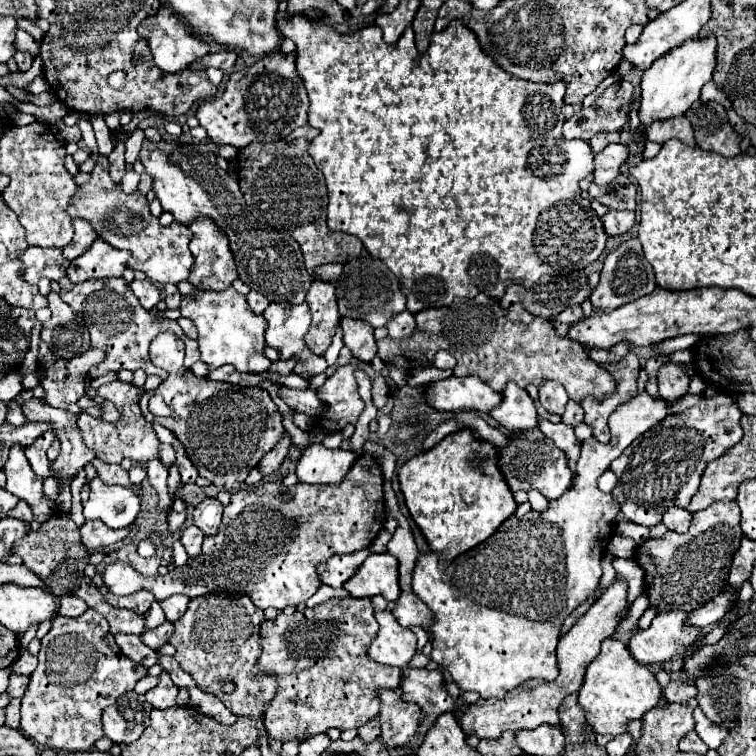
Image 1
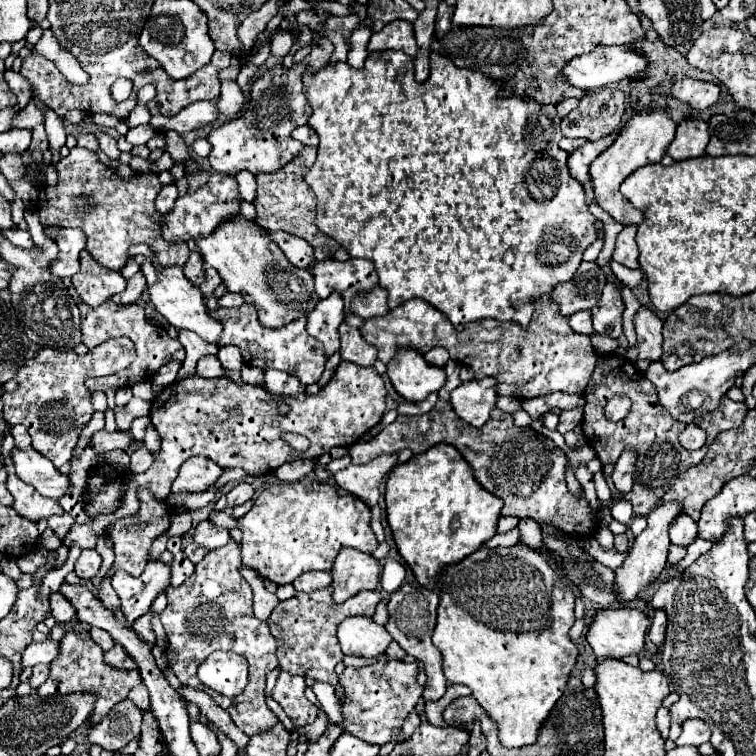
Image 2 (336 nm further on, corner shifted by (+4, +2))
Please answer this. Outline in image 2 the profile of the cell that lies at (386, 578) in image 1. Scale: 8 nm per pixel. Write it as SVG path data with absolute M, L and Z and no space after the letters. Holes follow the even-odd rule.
M340 549L332 565L334 601L344 603L364 589L378 589L380 563L370 555L356 549Z

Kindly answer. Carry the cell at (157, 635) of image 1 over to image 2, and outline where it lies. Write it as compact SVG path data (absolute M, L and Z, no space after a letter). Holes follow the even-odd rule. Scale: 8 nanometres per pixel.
M114 645L110 651L106 651L104 659L106 659L106 663L110 663L112 667L118 667L118 669L136 669L134 659L128 657L128 653L126 653L126 649L122 649L122 645Z

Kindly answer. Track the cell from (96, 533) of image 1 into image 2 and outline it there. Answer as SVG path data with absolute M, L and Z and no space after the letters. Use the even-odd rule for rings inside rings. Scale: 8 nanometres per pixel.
M84 549L76 561L76 567L74 567L74 573L80 577L80 579L92 579L98 569L100 569L100 563L102 563L102 557L98 555L96 549Z

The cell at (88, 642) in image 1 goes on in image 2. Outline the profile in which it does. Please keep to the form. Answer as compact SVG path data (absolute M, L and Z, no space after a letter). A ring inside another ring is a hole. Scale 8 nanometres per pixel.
M68 625L66 635L60 641L60 653L50 663L50 675L46 683L38 687L38 695L40 697L52 697L56 693L58 695L70 695L70 693L94 695L94 711L86 719L86 727L90 729L90 725L98 725L98 721L102 721L102 717L106 717L106 713L118 701L122 701L132 687L140 683L142 683L142 677L136 669L126 671L126 669L114 669L112 665L106 665L104 651L100 649L100 645L94 645L88 629L84 629L82 625Z

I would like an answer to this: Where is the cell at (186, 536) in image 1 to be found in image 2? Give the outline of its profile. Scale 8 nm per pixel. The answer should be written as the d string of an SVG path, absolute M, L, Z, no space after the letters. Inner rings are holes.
M202 521L202 523L196 525L192 539L200 547L218 549L218 547L222 547L222 545L226 545L230 541L230 535L228 535L226 529L220 529L214 523L210 523L210 521Z

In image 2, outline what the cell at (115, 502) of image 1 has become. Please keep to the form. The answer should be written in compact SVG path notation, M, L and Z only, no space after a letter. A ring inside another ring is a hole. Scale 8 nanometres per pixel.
M14 449L12 451L16 475L30 483L40 495L50 499L60 499L68 491L72 491L70 477L60 473L44 455L36 449Z

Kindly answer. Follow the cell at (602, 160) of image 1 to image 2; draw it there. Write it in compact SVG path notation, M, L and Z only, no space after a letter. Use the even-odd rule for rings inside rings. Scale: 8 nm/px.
M608 135L596 143L586 141L580 149L576 149L570 157L568 157L568 169L572 173L574 179L578 179L582 185L590 183L590 163L604 153L610 145L614 143L614 135Z

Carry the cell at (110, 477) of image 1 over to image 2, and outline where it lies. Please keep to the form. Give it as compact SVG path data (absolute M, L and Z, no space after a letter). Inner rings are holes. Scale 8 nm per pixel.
M190 457L182 463L178 477L172 483L172 493L188 493L188 491L204 491L210 483L214 483L222 473L214 461L206 457Z

